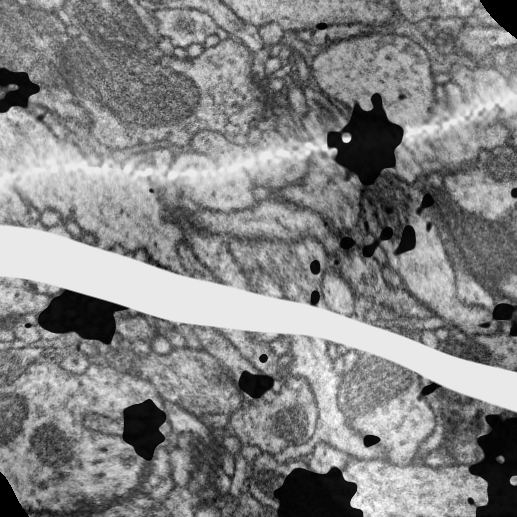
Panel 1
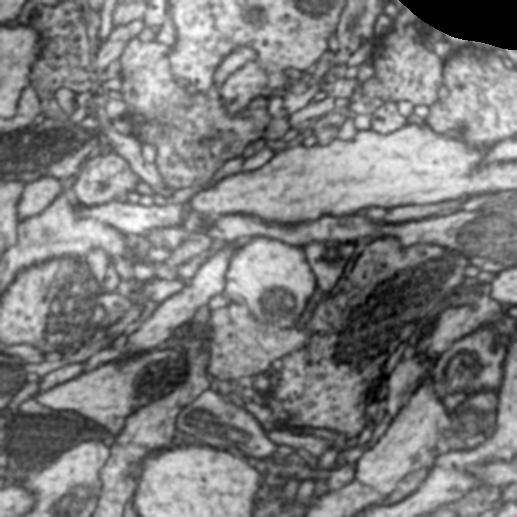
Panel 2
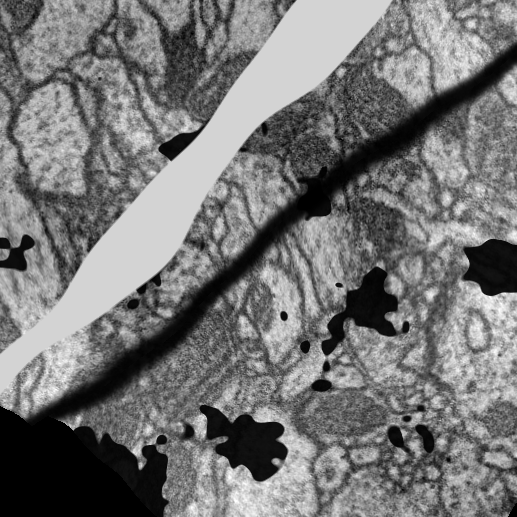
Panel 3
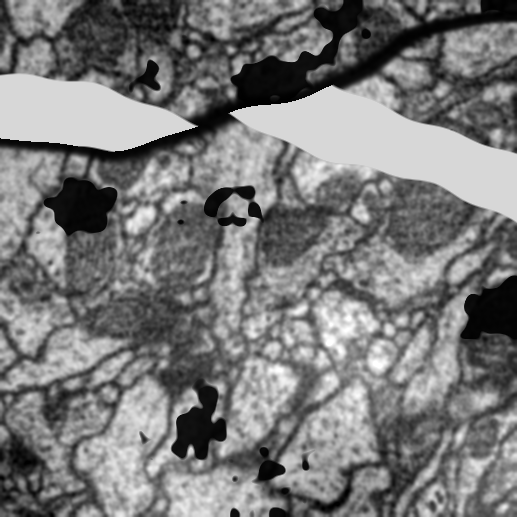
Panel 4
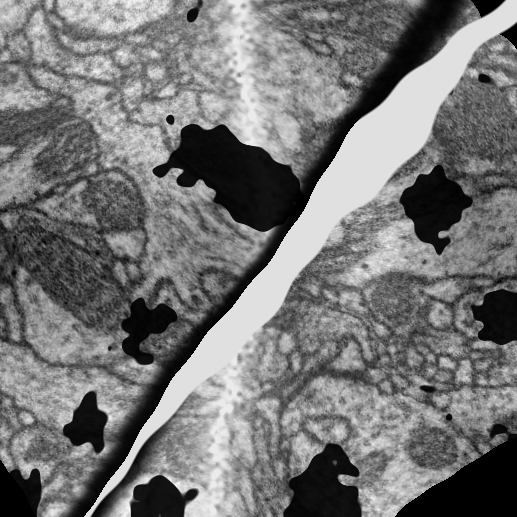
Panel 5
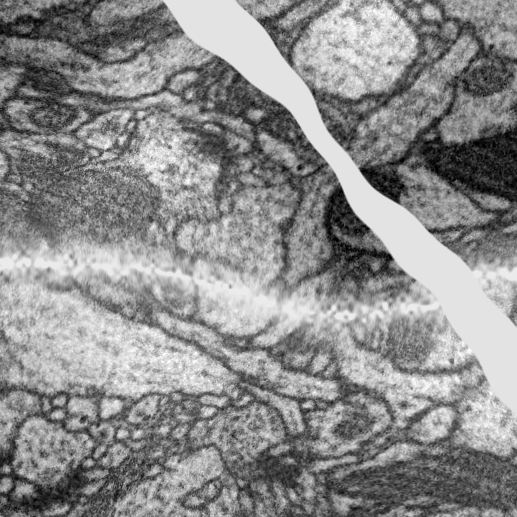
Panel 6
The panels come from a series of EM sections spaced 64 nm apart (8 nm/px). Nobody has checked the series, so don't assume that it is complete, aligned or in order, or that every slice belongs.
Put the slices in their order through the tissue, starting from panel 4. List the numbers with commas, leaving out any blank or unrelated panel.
4, 3, 5, 1, 6, 2

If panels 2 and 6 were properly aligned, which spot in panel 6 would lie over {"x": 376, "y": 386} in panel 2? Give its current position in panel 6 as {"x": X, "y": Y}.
{"x": 130, "y": 146}

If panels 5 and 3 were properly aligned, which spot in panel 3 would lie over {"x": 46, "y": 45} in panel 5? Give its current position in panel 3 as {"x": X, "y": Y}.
{"x": 98, "y": 67}

